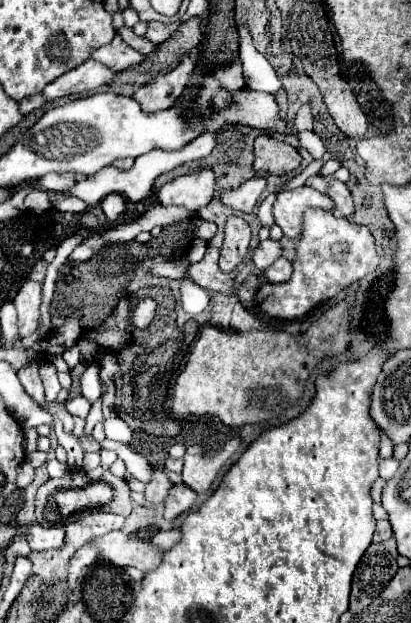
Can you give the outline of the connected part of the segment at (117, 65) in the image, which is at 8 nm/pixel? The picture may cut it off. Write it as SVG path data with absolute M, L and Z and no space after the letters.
M116 35L108 45L96 49L92 53L92 59L98 59L100 63L104 63L106 67L114 69L114 71L122 71L122 69L130 69L136 67L144 61L144 55L138 53L136 49L128 47L120 35Z

